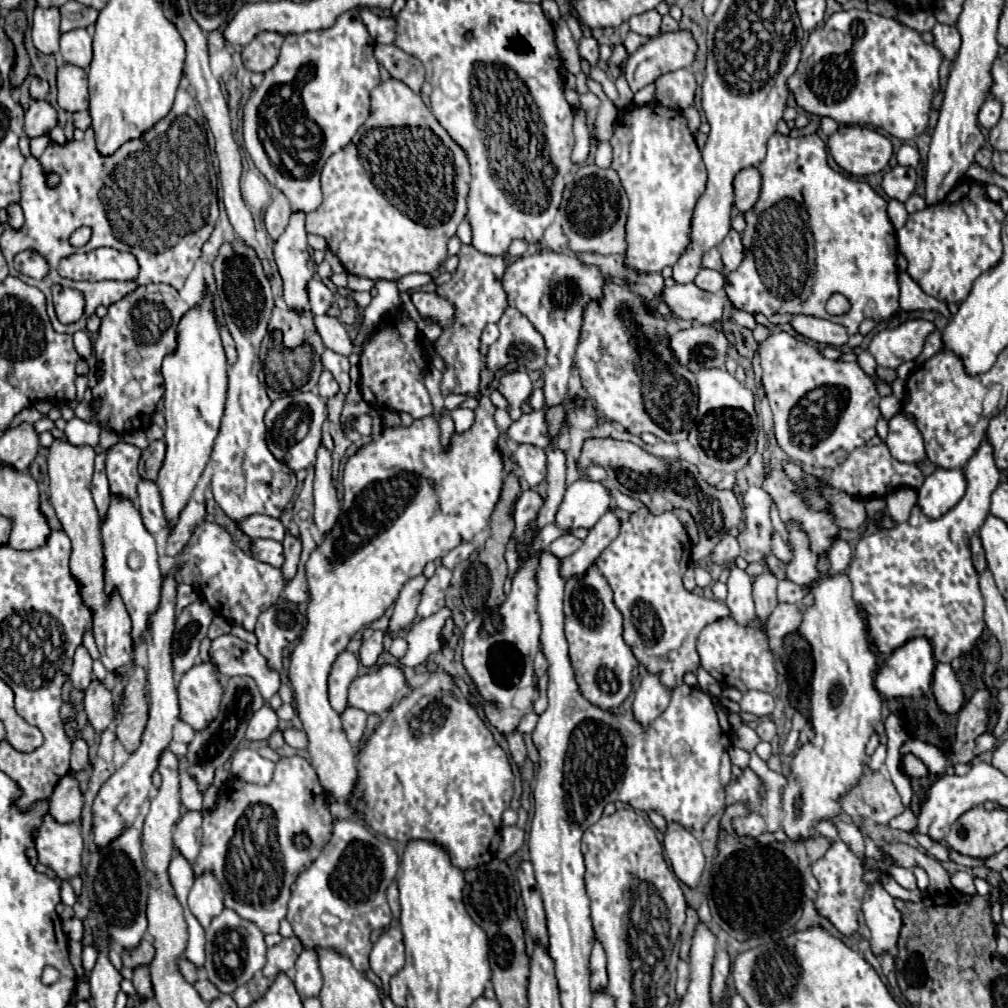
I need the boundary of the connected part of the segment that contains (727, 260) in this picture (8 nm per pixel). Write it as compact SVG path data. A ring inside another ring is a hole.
M736 230L728 232L728 236L718 246L718 250L722 254L722 260L724 260L724 266L728 272L732 272L740 266L740 262L744 258L744 248L742 248L742 238Z

